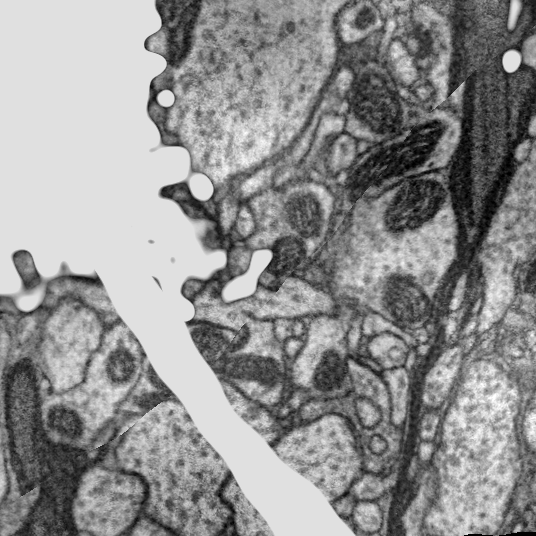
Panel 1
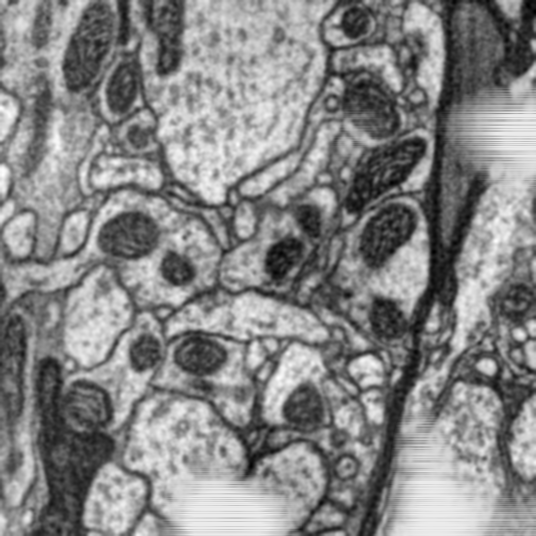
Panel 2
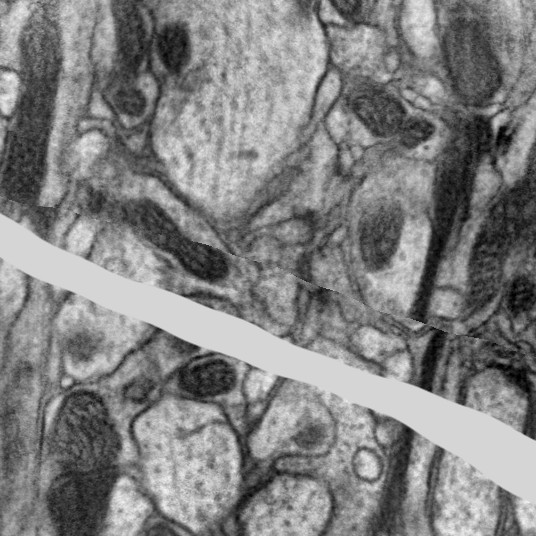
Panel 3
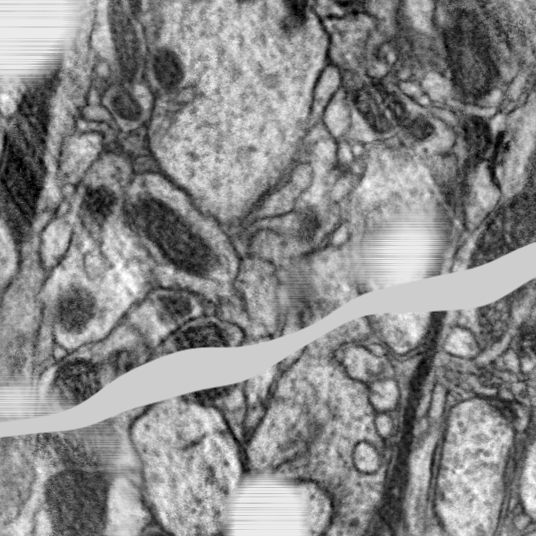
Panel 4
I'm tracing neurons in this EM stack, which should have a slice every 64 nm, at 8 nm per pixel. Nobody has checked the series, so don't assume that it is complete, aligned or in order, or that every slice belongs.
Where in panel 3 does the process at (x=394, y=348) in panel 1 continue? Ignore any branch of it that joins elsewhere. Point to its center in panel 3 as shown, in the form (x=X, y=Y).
(x=397, y=370)

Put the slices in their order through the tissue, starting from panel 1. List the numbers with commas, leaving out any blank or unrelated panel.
1, 2, 3, 4

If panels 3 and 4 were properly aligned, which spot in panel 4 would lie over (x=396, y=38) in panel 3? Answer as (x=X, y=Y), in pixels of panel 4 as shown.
(x=395, y=27)

